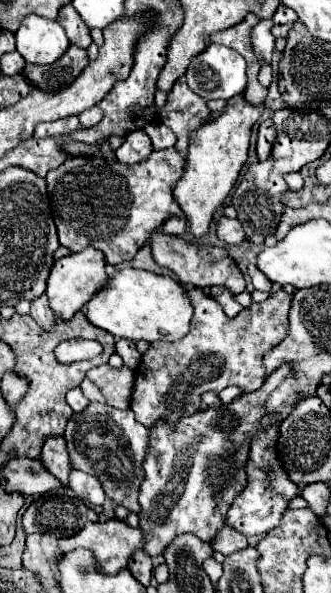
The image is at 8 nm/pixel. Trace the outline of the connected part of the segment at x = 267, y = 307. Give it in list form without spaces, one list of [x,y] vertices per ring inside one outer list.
[[[201,289],[187,291],[195,309],[191,319],[191,331],[179,341],[155,341],[143,353],[143,359],[135,371],[135,389],[131,395],[131,409],[135,419],[153,429],[159,421],[175,427],[183,417],[189,417],[203,409],[201,393],[217,391],[217,387],[249,387],[257,391],[265,383],[263,355],[277,347],[285,339],[289,329],[289,307],[293,295],[277,291],[261,303],[251,303],[237,317],[229,319],[217,301],[207,297]]]

